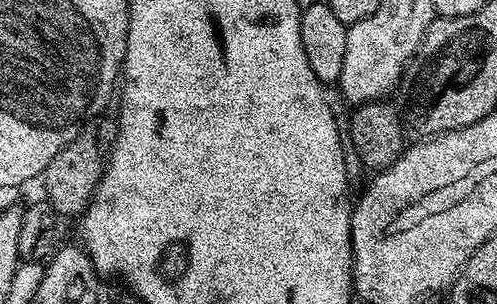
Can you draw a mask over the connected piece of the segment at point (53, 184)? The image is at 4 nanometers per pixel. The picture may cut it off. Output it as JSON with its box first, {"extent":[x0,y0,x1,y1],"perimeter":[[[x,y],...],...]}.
{"extent":[43,116,117,219],"perimeter":[[[102,116],[92,118],[90,122],[85,123],[85,128],[78,132],[75,140],[71,140],[71,144],[59,151],[55,160],[51,160],[51,164],[47,164],[43,175],[46,194],[44,197],[58,216],[65,217],[66,214],[67,217],[76,219],[84,213],[97,191],[116,139],[117,124],[114,119]]]}

